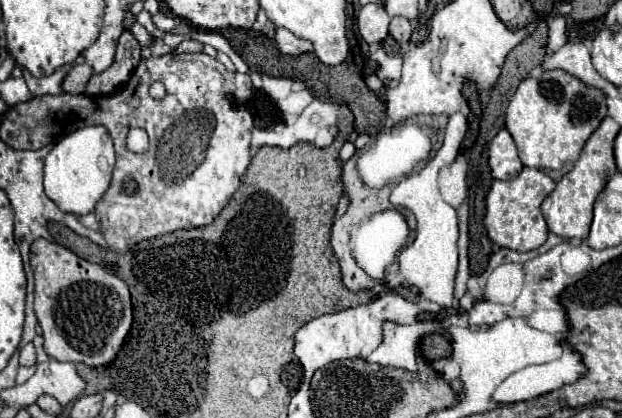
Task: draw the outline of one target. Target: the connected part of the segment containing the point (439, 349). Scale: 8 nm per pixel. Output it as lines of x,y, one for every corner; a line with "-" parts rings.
432,333
432,335
426,335
424,337
424,347
422,347
422,353
428,361
436,361
436,359
444,359
444,357
450,357
452,355
452,345
450,341
440,335
440,333

